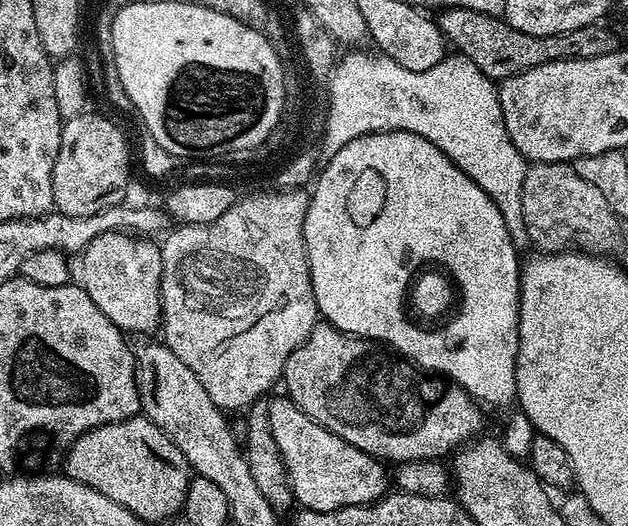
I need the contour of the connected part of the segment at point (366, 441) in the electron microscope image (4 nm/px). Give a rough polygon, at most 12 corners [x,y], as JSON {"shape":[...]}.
{"shape":[[320,320],[282,386],[388,464],[483,431],[463,388]]}

